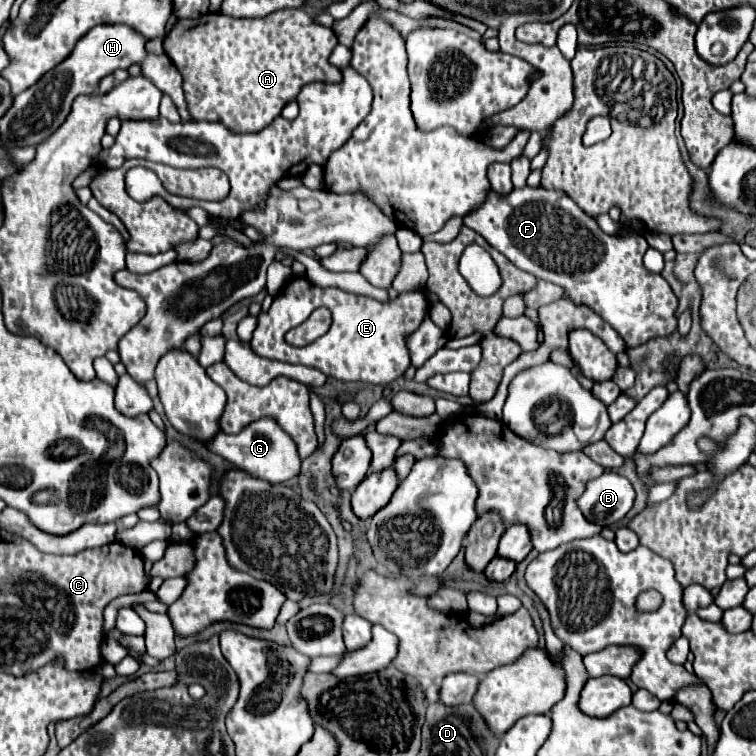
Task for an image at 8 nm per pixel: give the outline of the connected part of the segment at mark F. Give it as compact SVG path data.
M541 186L513 188L507 196L495 196L495 192L487 192L487 204L471 212L471 216L463 216L463 224L481 234L519 270L533 274L537 280L559 284L573 304L587 304L587 308L607 320L607 324L611 324L611 328L623 336L627 350L645 344L653 336L665 336L677 330L677 296L661 274L653 274L643 266L643 256L649 248L645 238L631 228L621 228L619 236L607 236L595 224L595 220L587 218L587 214L563 192L545 190Z

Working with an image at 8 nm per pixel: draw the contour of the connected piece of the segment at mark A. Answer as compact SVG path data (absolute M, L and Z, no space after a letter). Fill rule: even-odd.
M279 10L271 16L255 20L235 20L221 12L209 12L197 20L177 18L171 32L163 40L163 52L183 76L185 100L193 120L221 122L231 132L261 132L271 124L287 102L295 100L301 86L309 82L337 82L341 70L329 64L329 56L337 46L337 36L331 28L321 26L305 10Z

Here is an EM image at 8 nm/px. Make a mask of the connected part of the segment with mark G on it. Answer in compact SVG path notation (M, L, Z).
M273 418L255 420L255 422L247 424L247 428L243 428L239 434L219 432L207 444L207 448L211 452L223 456L225 460L237 464L239 468L247 470L255 478L267 480L271 484L289 482L289 480L297 478L299 472L301 472L301 458L299 458L295 440L291 440L291 436L287 436L287 432L283 432L283 428L279 428L279 424Z

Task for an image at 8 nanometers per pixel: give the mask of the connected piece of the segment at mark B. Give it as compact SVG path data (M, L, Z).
M603 472L599 478L595 478L587 484L585 494L579 498L579 508L589 522L595 522L601 526L611 526L611 524L619 522L631 510L633 502L635 502L635 490L633 490L631 482L615 472Z

